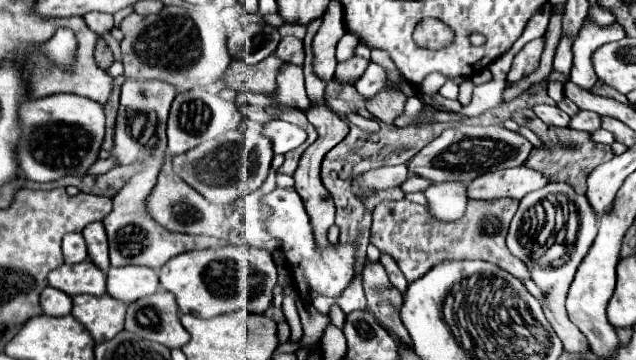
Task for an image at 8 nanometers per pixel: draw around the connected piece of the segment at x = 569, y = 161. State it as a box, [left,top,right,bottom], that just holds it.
[512,109,614,193]

